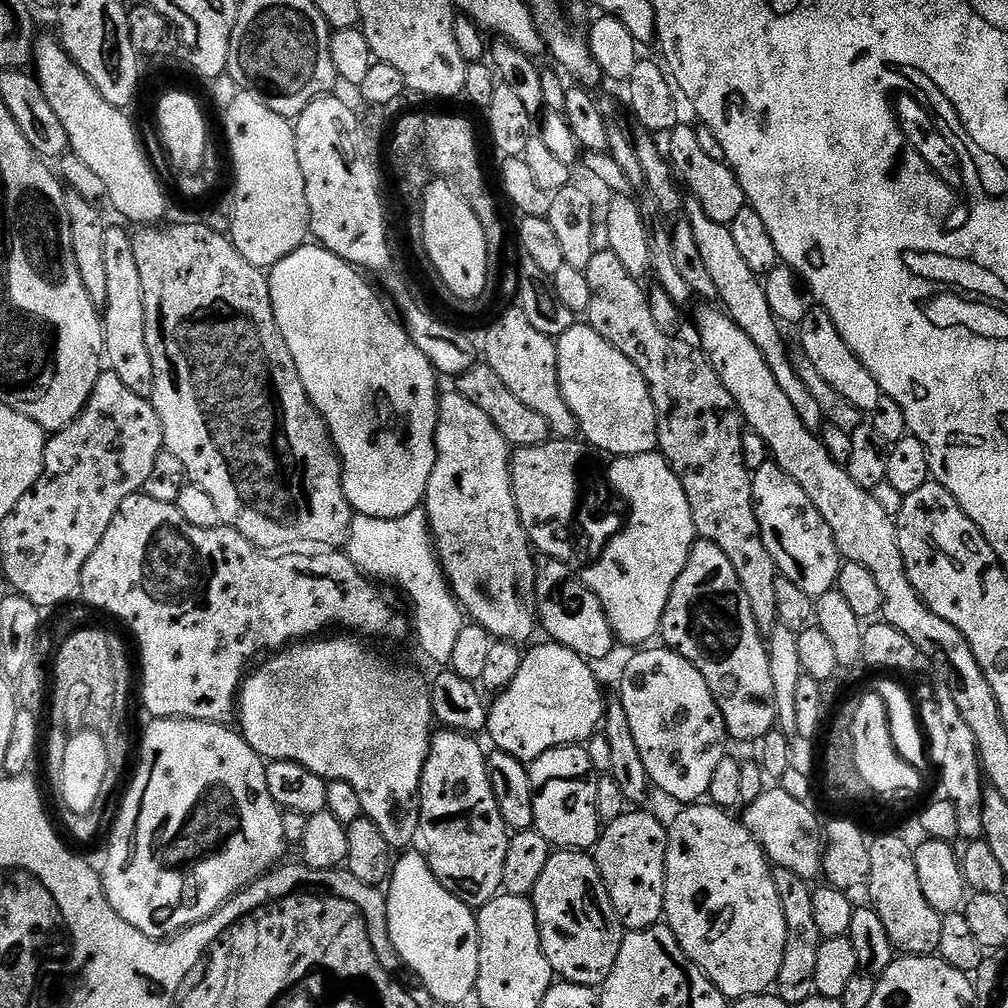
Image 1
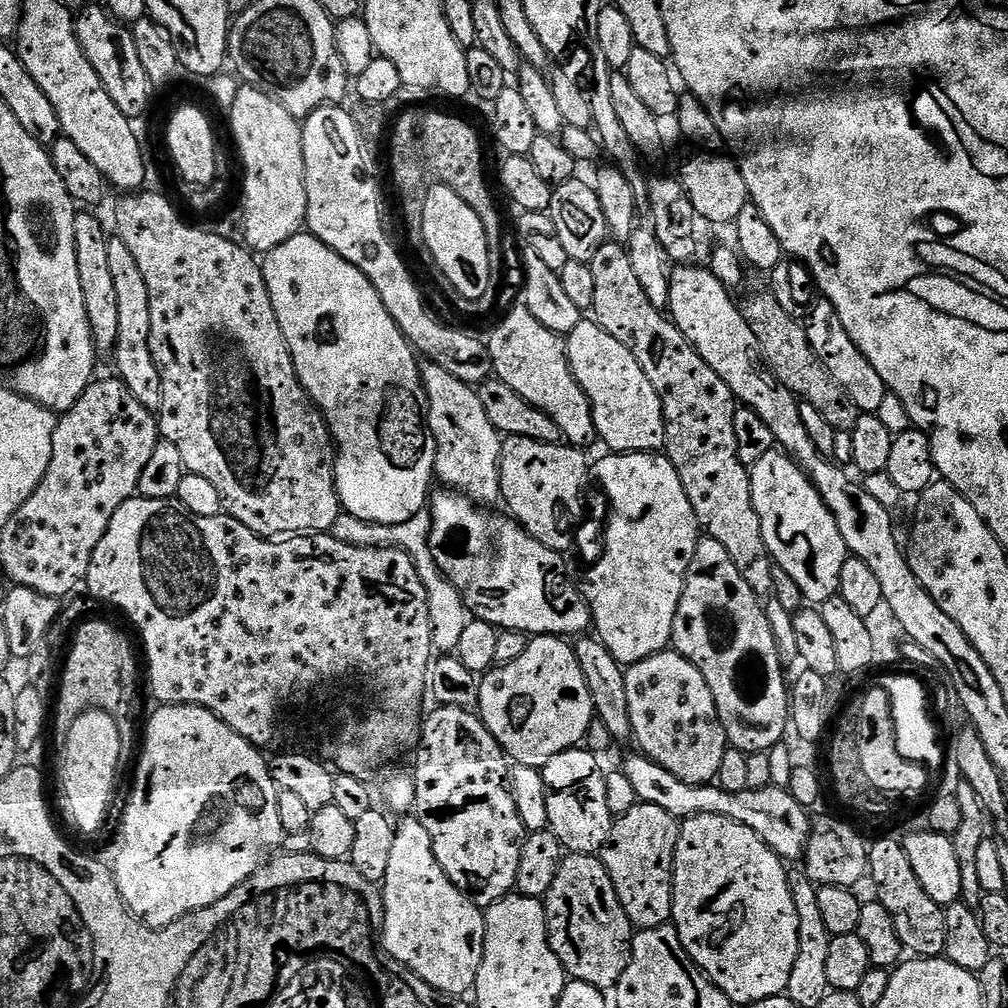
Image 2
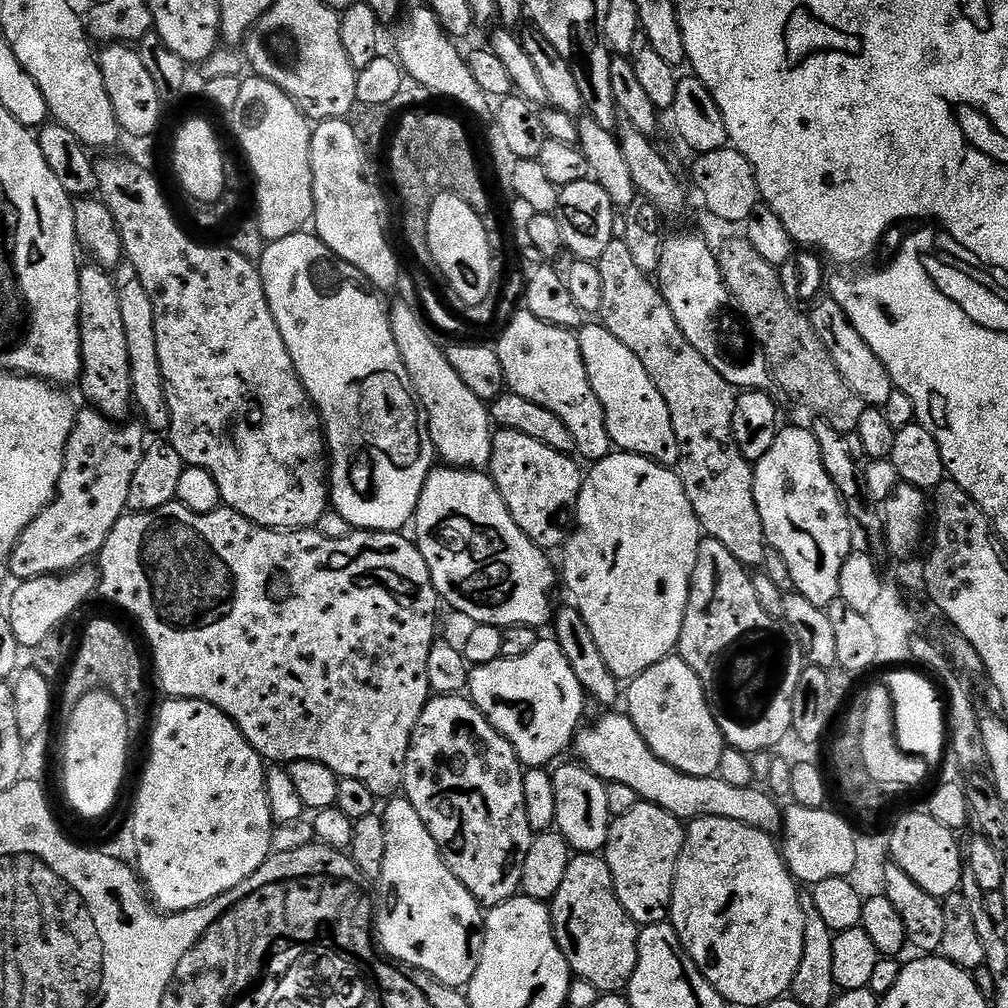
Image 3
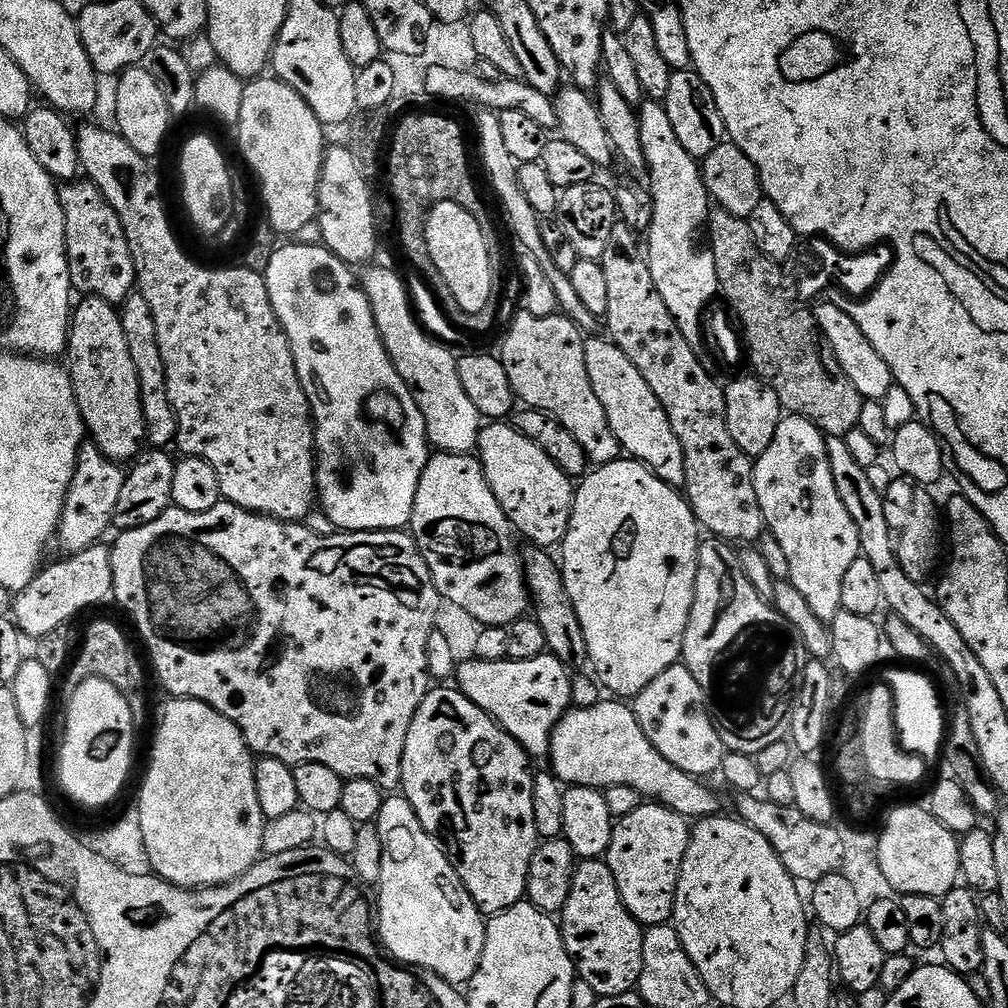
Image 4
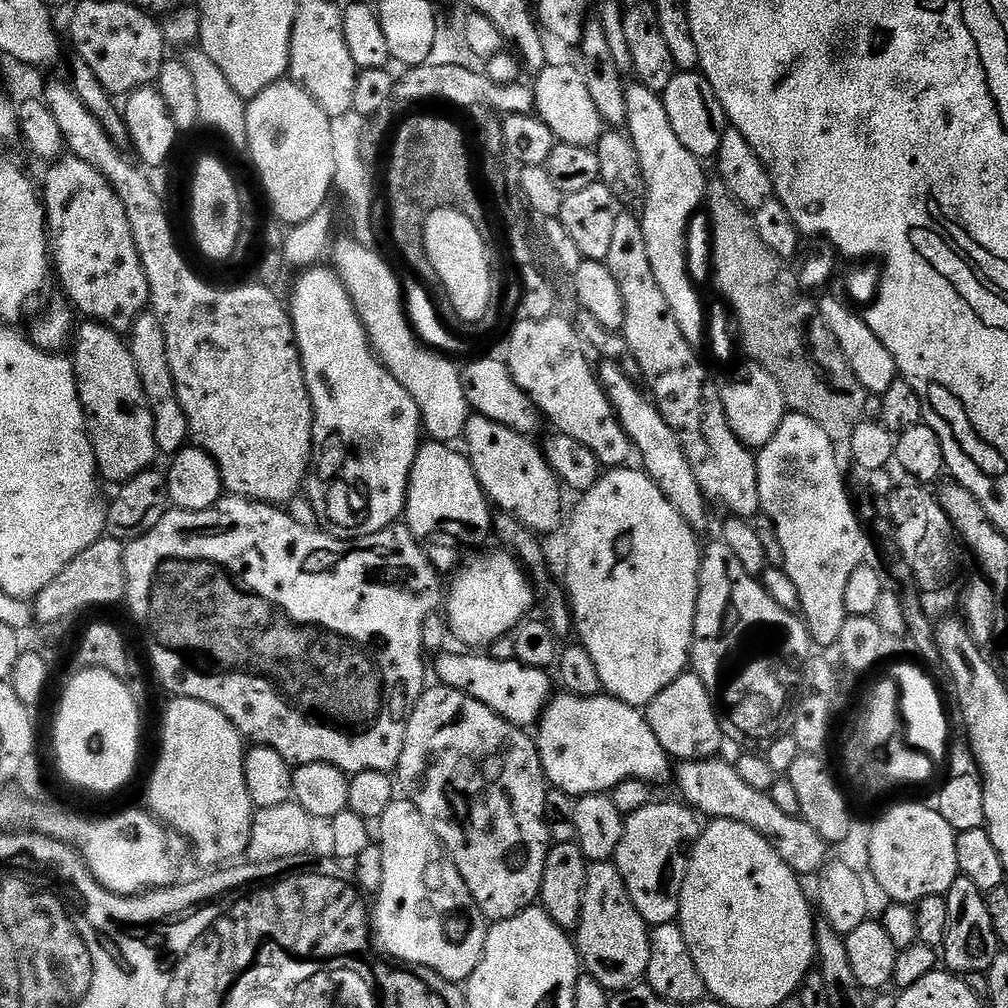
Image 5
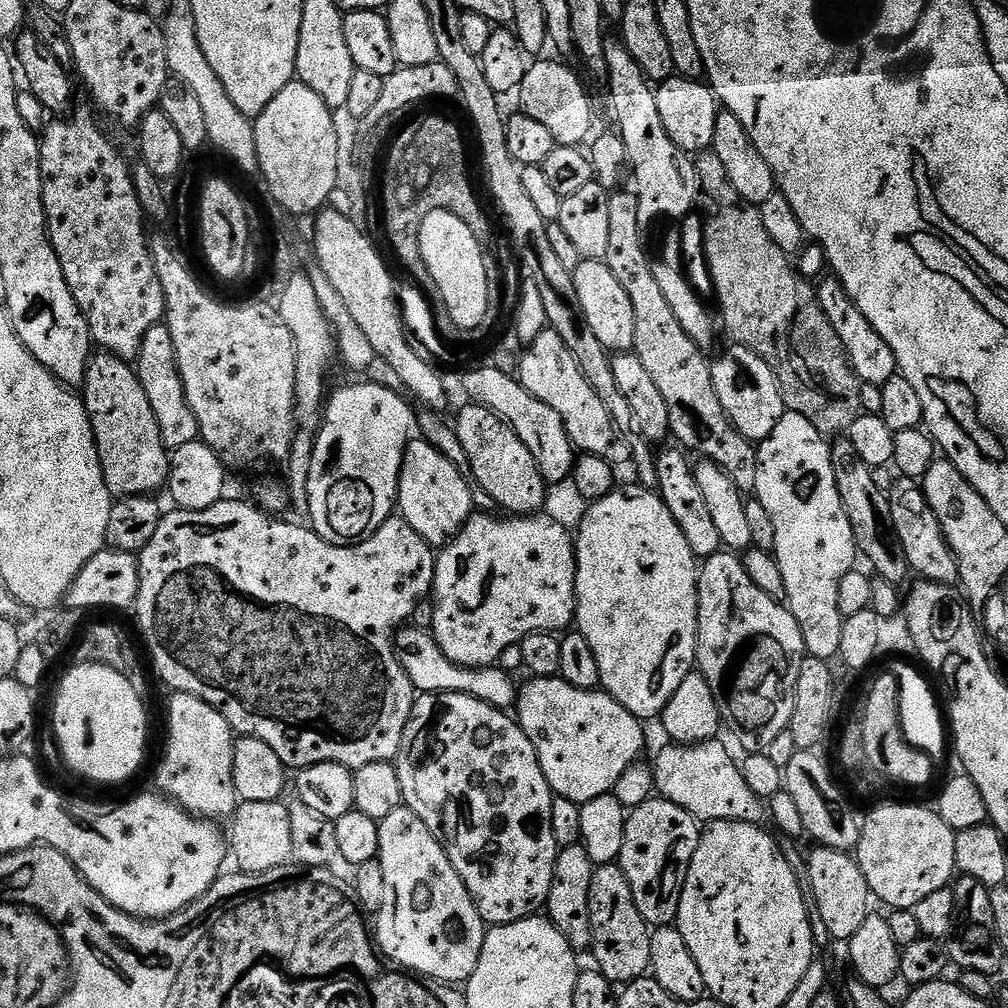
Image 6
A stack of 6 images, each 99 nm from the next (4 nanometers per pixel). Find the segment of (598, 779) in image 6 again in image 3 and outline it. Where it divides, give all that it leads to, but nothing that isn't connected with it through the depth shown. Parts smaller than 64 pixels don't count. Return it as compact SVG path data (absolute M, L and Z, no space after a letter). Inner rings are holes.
M626 714L620 716L601 715L591 726L585 727L574 741L575 759L608 784L630 786L643 803L653 804L677 816L681 822L700 820L704 816L730 818L751 828L769 834L776 834L782 828L782 808L767 791L759 792L756 786L739 788L730 786L717 774L715 776L691 776L680 772L674 766L664 764L646 746L642 734ZM585 731L585 732L584 732Z

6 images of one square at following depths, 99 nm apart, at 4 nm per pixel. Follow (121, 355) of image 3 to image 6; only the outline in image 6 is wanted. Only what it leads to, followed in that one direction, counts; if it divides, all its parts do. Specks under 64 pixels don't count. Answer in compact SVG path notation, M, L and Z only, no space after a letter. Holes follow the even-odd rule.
M97 351L88 362L82 399L94 430L104 481L113 498L152 496L159 488L161 491L168 483L170 452L164 447L158 418L154 418L135 367L114 354Z

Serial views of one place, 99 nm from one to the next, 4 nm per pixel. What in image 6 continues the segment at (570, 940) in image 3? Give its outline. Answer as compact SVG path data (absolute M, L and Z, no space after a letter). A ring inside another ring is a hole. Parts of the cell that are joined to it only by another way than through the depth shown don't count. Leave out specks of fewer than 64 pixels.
M619 863L601 864L593 867L590 878L590 930L592 931L592 946L590 956L593 956L595 967L614 986L623 986L632 980L638 980L651 969L650 925L638 914L638 906L634 902L634 894L630 890L630 882L626 882L626 874L620 869Z

